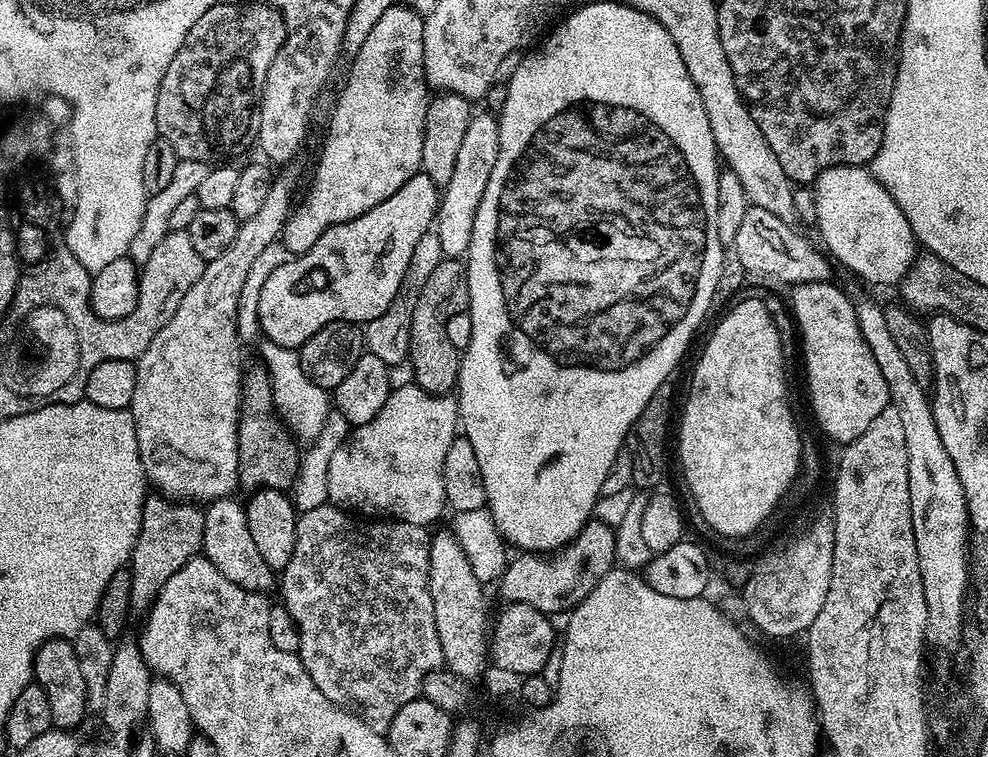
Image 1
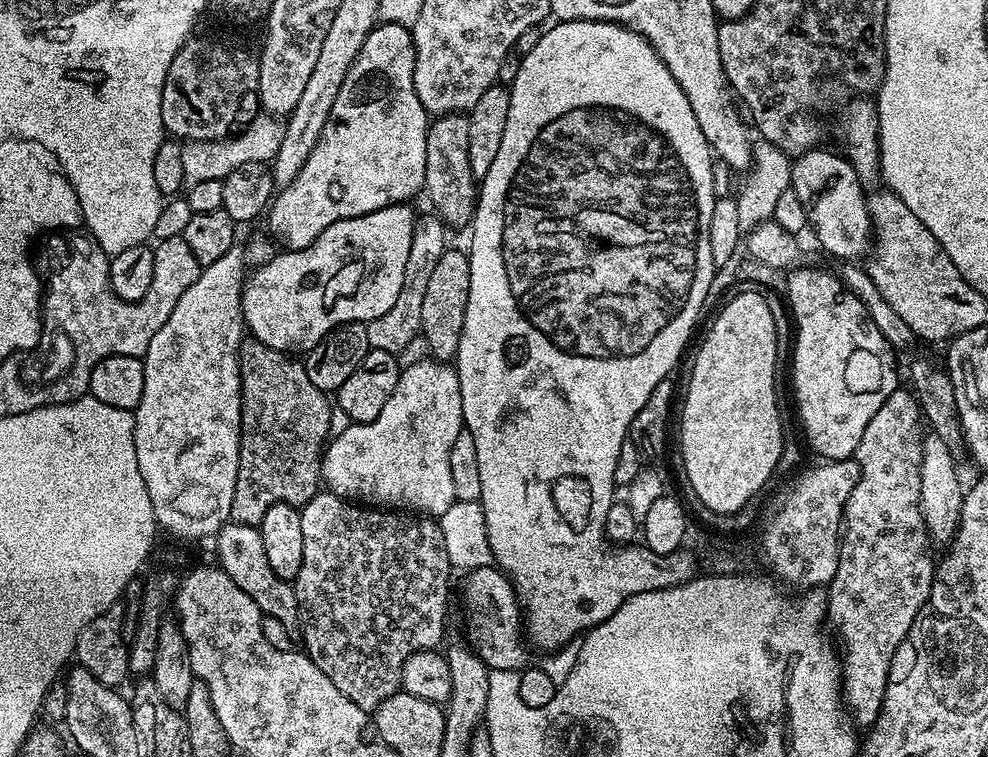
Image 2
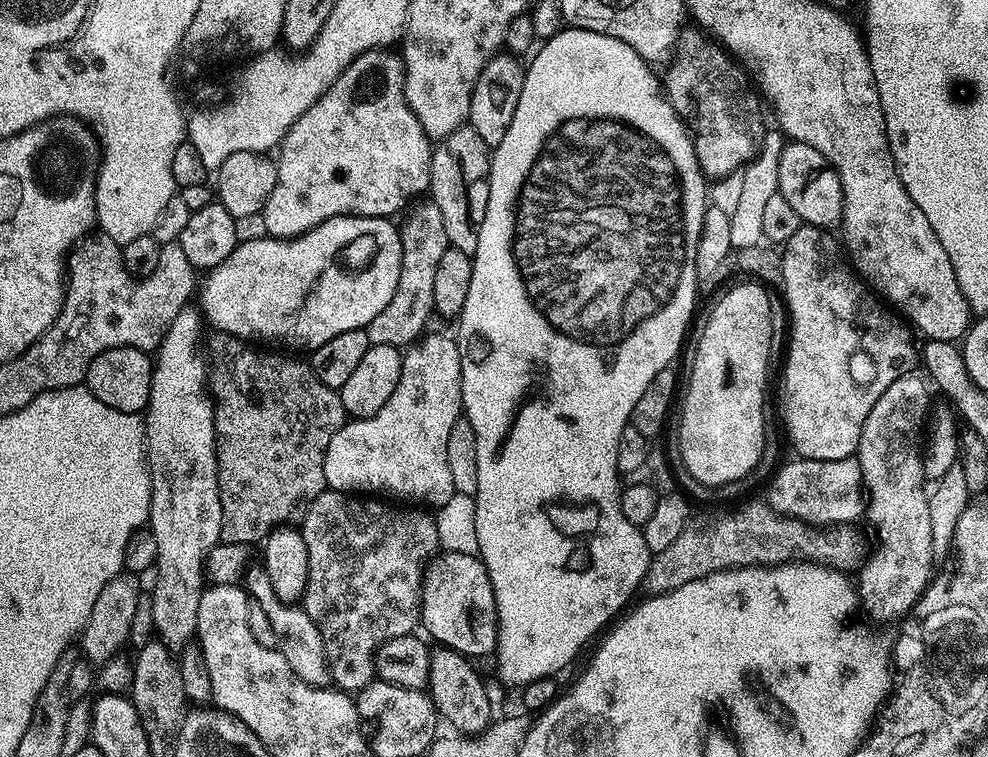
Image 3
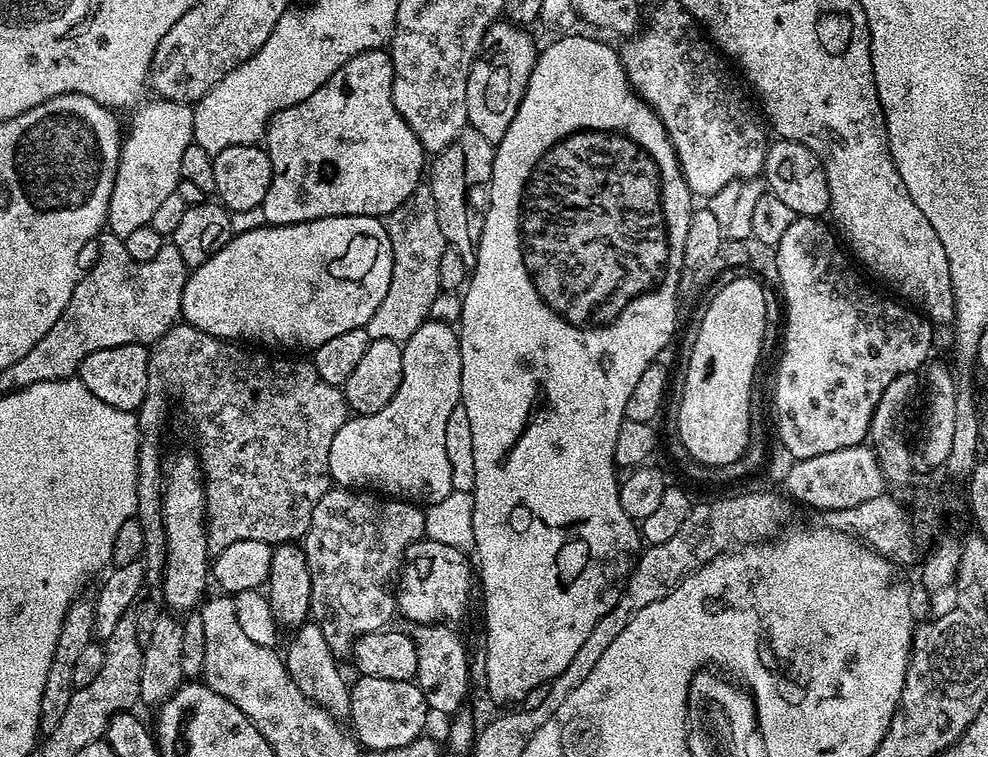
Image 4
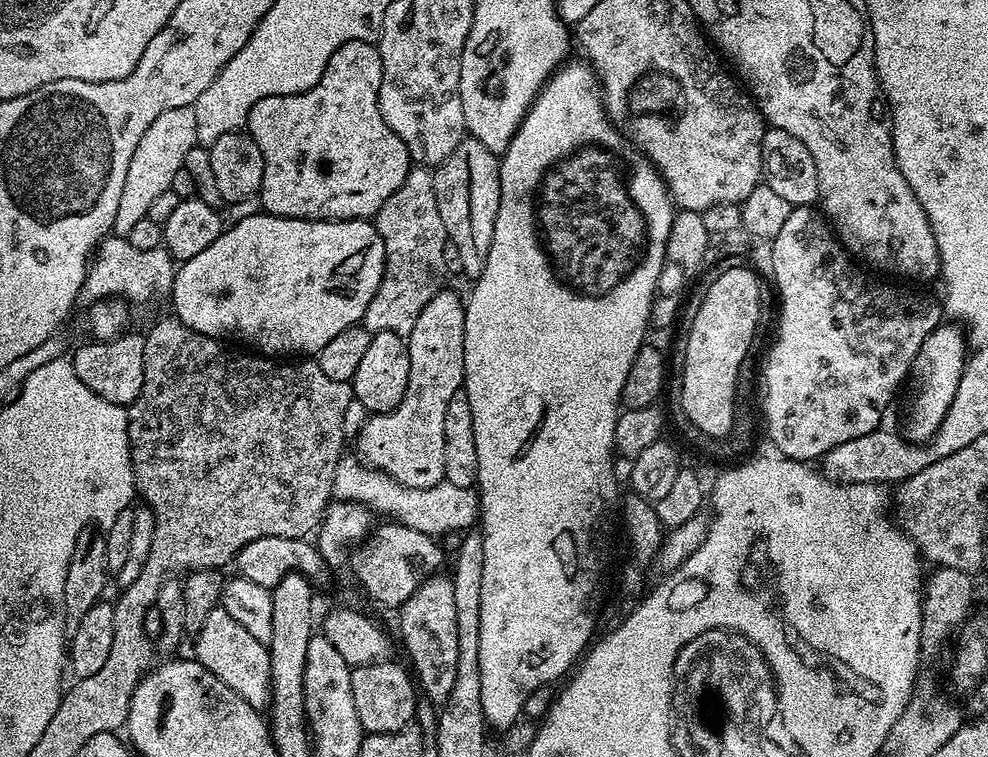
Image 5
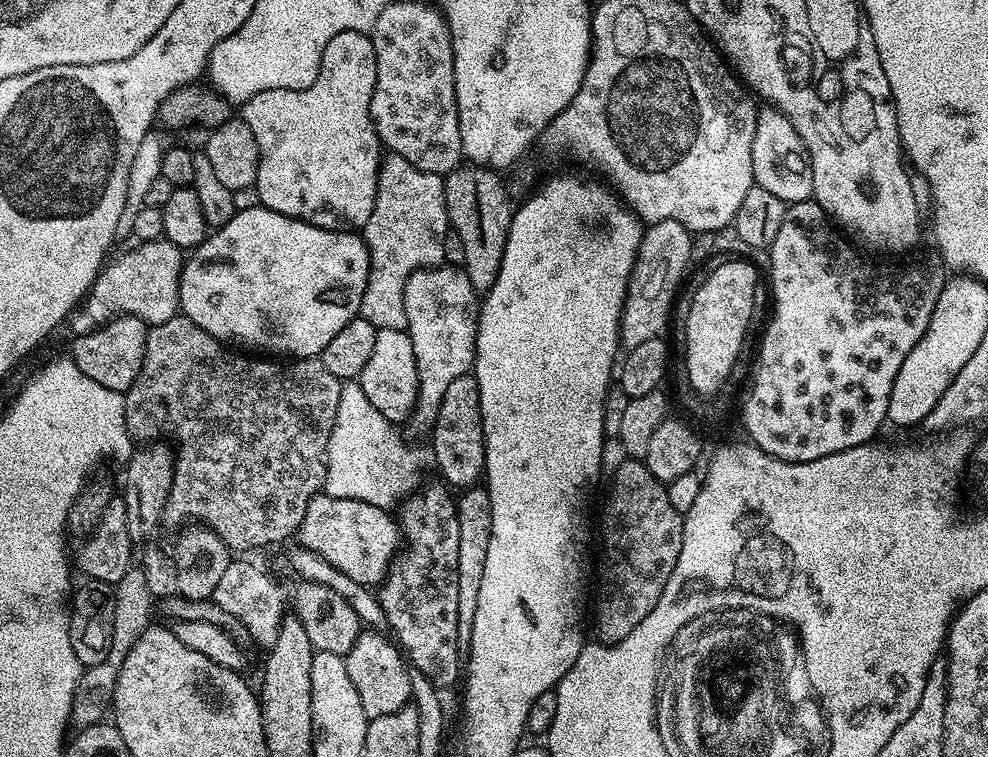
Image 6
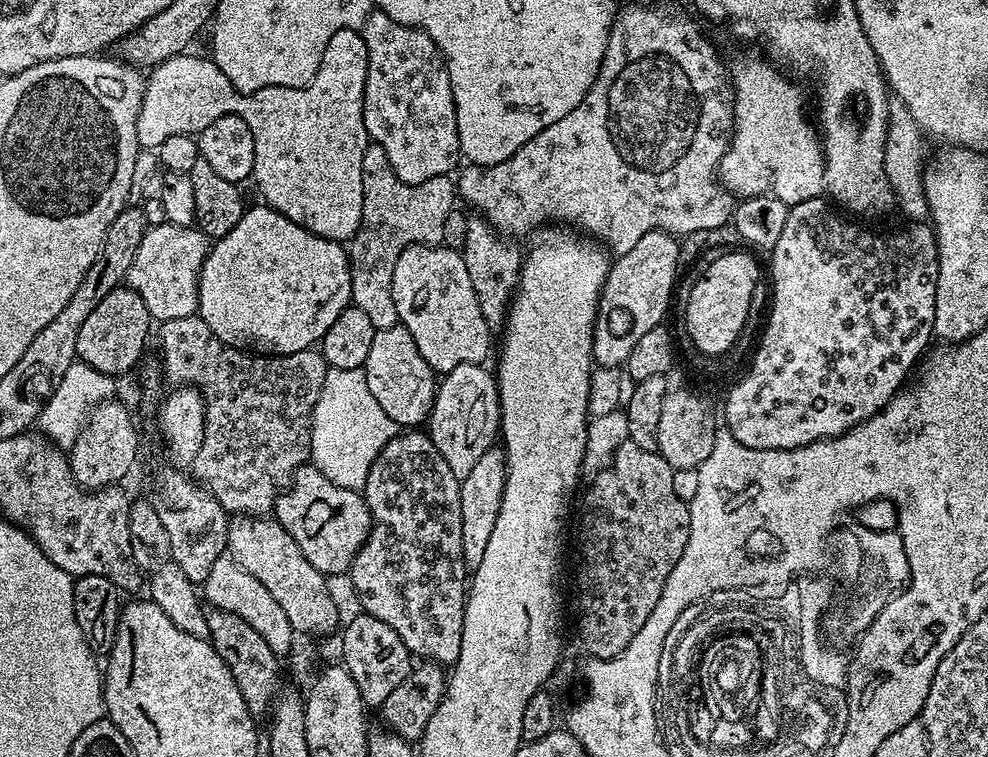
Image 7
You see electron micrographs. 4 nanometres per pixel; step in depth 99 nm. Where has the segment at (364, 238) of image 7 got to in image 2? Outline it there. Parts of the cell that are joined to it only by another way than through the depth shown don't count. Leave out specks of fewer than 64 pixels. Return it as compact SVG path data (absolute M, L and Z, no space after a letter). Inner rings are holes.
M435 214L421 215L417 219L410 242L410 255L406 257L406 274L402 278L402 290L398 290L398 298L394 302L394 306L390 306L390 310L386 310L386 314L367 321L366 338L369 348L401 354L400 352L406 351L411 346L415 336L417 339L422 322L422 297L426 295L430 273L434 271L434 265L438 262L438 258L442 258L445 247L449 243L447 234L449 235L446 225L439 216Z

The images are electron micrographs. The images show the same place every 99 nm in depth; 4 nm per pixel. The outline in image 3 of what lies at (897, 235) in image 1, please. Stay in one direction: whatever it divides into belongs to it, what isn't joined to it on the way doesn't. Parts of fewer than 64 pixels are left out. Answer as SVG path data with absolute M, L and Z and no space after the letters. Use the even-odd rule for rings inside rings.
M795 142L785 143L778 165L778 188L782 198L790 202L790 206L799 214L804 224L812 224L816 228L832 230L841 223L844 214L844 194L842 182L836 169L814 146L806 146Z

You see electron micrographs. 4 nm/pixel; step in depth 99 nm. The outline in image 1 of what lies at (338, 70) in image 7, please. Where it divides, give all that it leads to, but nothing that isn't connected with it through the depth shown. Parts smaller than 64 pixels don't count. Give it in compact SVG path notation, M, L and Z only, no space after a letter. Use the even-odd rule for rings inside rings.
M393 3L392 8L386 10L378 22L374 22L374 30L366 34L366 42L362 42L362 46L351 57L352 69L336 100L312 189L304 205L301 208L299 205L284 223L282 243L287 246L289 253L299 254L310 250L326 229L374 210L378 202L386 202L390 194L397 192L411 176L421 171L422 138L430 99L428 80L424 76L423 29L424 17L420 13L403 3Z

